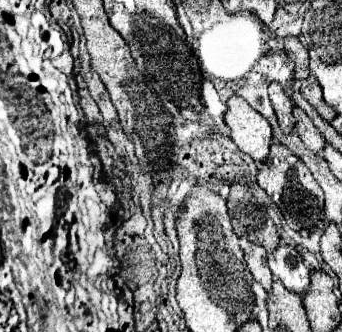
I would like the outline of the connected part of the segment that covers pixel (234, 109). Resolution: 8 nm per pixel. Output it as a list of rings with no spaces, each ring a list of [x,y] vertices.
[[[234,95],[228,99],[228,111],[226,111],[226,125],[230,127],[230,137],[232,141],[238,145],[240,151],[248,153],[256,163],[264,163],[268,153],[270,153],[270,143],[272,143],[272,127],[270,123],[256,111],[252,109],[248,103],[242,101],[242,97]]]

